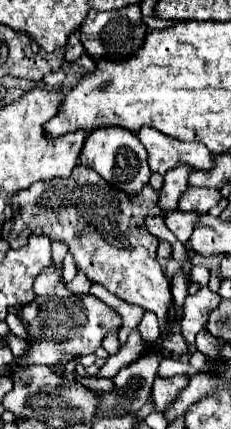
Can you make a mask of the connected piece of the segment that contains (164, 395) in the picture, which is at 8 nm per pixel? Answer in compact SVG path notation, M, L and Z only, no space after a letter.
M172 376L172 378L156 378L152 386L152 404L154 412L164 412L176 398L178 394L188 386L190 376Z

